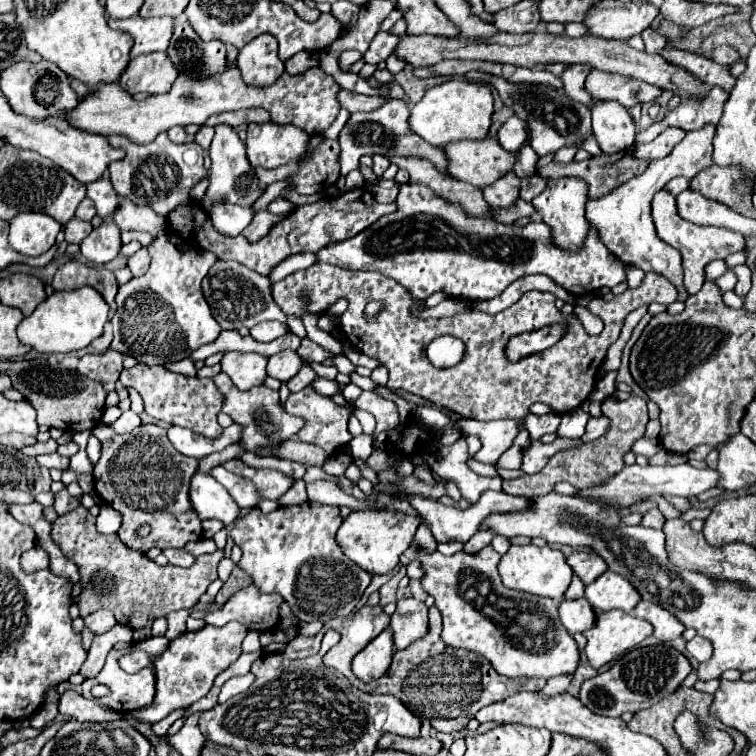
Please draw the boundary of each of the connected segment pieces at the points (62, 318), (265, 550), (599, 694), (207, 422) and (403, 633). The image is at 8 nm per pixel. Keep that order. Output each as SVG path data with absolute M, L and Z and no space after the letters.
M90 286L54 292L30 316L24 318L24 322L18 326L18 338L22 344L28 344L42 354L82 350L102 334L102 328L108 322L108 310L110 308L104 298Z
M304 502L298 506L280 506L270 514L254 508L234 522L230 538L242 550L238 566L252 576L262 592L278 592L300 624L314 620L326 622L352 614L372 580L372 574L346 558L336 544L340 524L340 506Z
M658 644L658 646L636 648L624 654L620 660L616 660L614 666L608 668L606 672L586 680L580 690L580 702L600 716L622 716L624 712L646 710L648 706L676 692L682 680L690 672L692 666L688 658L678 650L674 650L672 646Z
M138 364L130 370L122 370L120 382L126 384L128 388L134 388L142 396L146 414L150 414L156 420L164 420L168 424L182 426L182 428L190 428L196 434L210 439L217 438L223 432L223 428L220 428L216 422L218 410L222 408L222 394L210 378L198 378L198 376L188 378L182 374L168 372L164 366Z
M416 598L398 600L390 628L394 632L396 650L406 648L428 632L428 608Z

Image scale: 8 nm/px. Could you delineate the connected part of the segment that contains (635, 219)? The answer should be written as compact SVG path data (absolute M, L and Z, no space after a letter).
M704 126L700 130L688 132L686 138L662 160L652 160L648 170L630 182L622 184L608 196L600 200L588 200L586 204L586 220L596 228L598 238L604 242L604 246L626 266L636 266L644 272L656 272L664 278L668 278L680 292L680 300L688 298L688 292L682 284L682 256L672 246L662 242L656 234L656 228L652 226L650 216L650 202L658 190L666 186L668 180L676 176L694 178L700 170L706 170L712 166L712 136L716 128Z

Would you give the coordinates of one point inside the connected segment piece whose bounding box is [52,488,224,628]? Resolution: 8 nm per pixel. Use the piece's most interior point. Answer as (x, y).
(137, 590)

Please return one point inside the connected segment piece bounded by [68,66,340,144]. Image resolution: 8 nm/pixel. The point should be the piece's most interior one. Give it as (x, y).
(308, 101)

